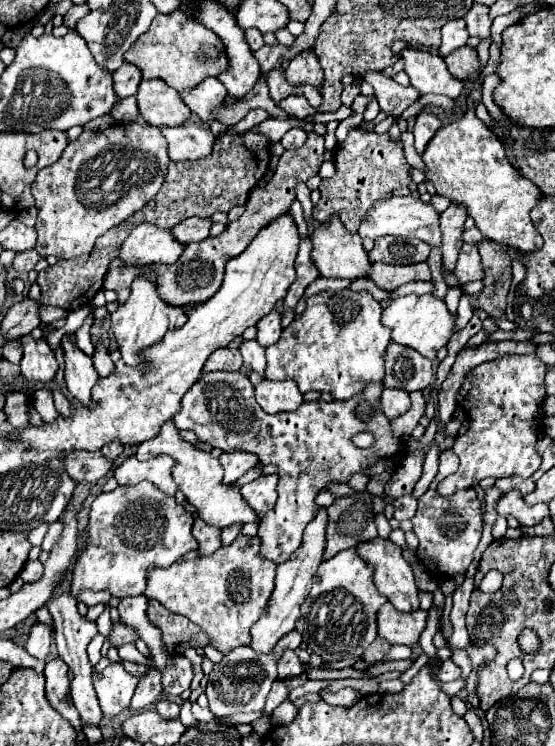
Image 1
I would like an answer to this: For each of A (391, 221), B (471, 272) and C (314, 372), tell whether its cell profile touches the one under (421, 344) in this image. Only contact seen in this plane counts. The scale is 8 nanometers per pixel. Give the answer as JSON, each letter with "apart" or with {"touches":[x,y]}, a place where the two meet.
{"A":{"touches":[437,297]},"B":"apart","C":{"touches":[385,326]}}

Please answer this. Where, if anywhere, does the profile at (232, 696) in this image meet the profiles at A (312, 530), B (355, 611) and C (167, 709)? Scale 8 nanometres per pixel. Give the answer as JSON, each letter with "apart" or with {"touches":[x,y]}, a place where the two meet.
{"A":{"touches":[273,647]},"B":{"touches":[300,633]},"C":"apart"}

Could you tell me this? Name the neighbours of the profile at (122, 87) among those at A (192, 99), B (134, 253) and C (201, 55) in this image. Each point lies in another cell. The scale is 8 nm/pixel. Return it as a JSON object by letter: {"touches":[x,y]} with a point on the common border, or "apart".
{"A":"apart","B":"apart","C":{"touches":[136,67]}}

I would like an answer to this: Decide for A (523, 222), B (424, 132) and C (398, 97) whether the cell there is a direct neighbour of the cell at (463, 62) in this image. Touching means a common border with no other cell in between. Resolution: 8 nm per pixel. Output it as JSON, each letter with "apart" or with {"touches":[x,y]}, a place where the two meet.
{"A":{"touches":[478,63]},"B":"apart","C":"apart"}

